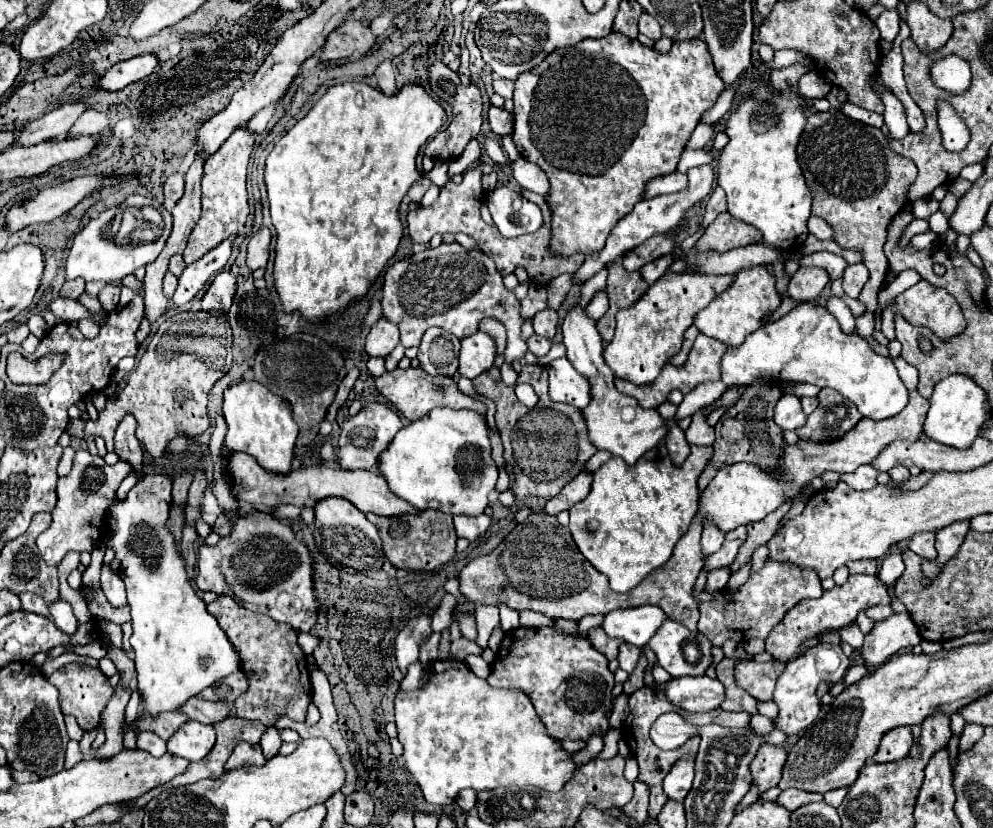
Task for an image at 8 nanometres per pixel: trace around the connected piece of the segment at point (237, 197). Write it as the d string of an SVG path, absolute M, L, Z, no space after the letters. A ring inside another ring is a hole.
M239 126L215 154L209 154L205 160L205 176L203 176L203 194L201 194L201 204L203 204L203 214L193 228L187 248L183 252L185 264L191 264L205 256L209 250L213 250L219 242L223 242L229 236L235 236L239 228L245 226L247 216L249 216L249 202L247 202L247 164L249 156L255 144L255 134L247 130L247 126Z

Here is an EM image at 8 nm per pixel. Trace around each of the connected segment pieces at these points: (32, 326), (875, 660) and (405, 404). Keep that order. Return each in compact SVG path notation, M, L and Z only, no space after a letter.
M40 314L32 315L29 318L27 325L30 332L40 340L44 338L51 330L51 327L47 325Z
M909 612L891 614L889 618L877 622L875 628L865 636L861 656L867 664L881 666L899 650L913 648L919 642L921 642L921 636Z
M395 368L393 372L385 372L385 374L381 374L381 376L373 378L373 380L375 380L377 392L389 404L393 404L411 422L423 418L427 412L431 412L437 406L449 406L453 410L463 410L463 408L475 410L475 406L483 408L481 402L475 402L473 398L469 398L463 392L459 392L459 388L457 388L453 378L449 378L449 376L431 376L425 370L421 370L421 368L407 368L407 370Z

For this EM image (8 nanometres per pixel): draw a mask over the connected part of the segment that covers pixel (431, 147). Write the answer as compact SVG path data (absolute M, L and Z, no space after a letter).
M441 60L433 62L429 68L429 88L441 98L445 100L451 108L453 108L453 118L451 124L447 126L447 130L439 132L431 142L427 142L425 146L425 156L431 156L433 160L441 160L441 162L449 162L455 160L463 154L465 146L479 134L481 130L481 110L483 110L483 102L481 102L481 92L475 84L463 84L461 78Z

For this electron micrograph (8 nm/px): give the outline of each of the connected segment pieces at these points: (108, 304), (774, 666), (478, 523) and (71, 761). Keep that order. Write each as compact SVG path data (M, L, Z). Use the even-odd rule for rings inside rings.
M105 286L101 292L99 292L99 302L101 302L101 306L103 306L103 310L105 312L111 312L115 306L117 306L117 300L119 300L119 288L115 288L115 286Z
M743 660L735 666L735 678L737 684L747 690L755 700L767 702L773 698L775 680L785 670L785 664L781 662L755 662L755 660Z
M484 513L477 517L455 516L453 522L455 522L457 536L473 542L487 531L491 523L491 517Z
M71 740L69 742L69 748L67 748L67 756L65 756L65 768L73 768L81 760L83 760L83 754L79 750L79 742Z

